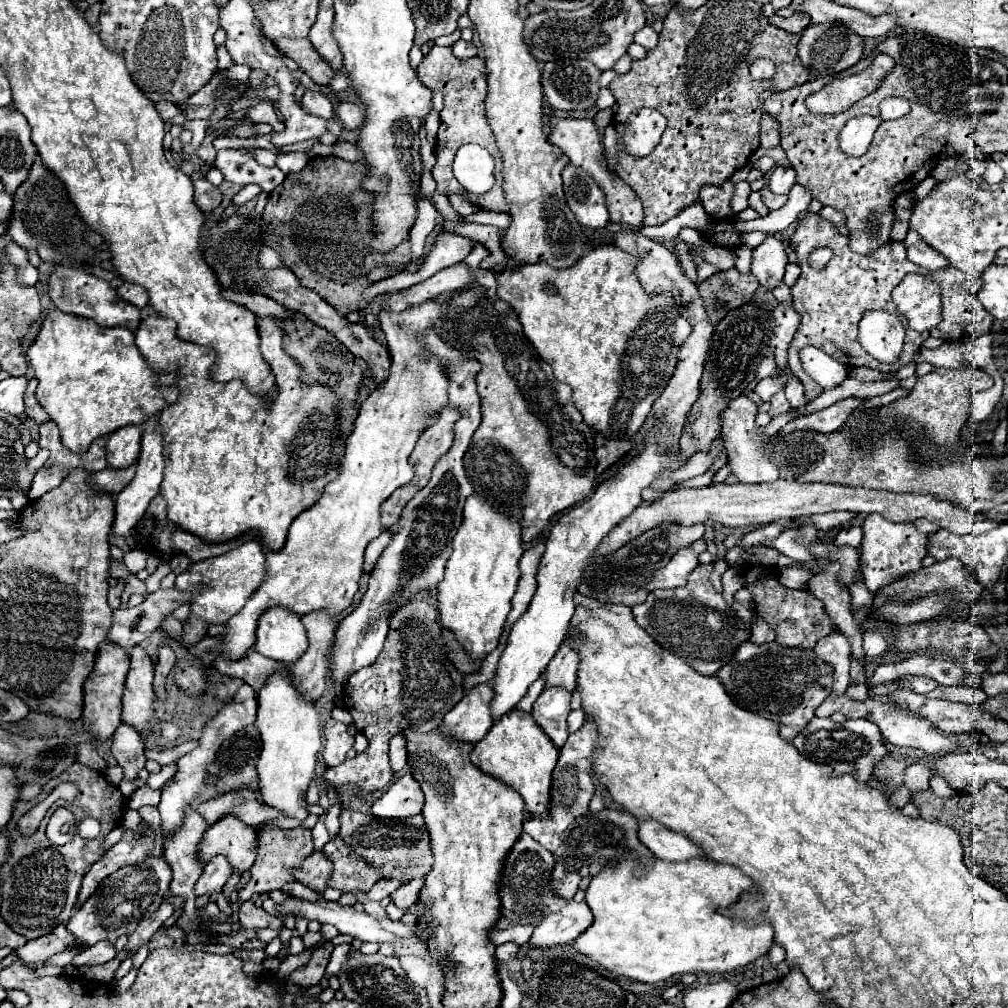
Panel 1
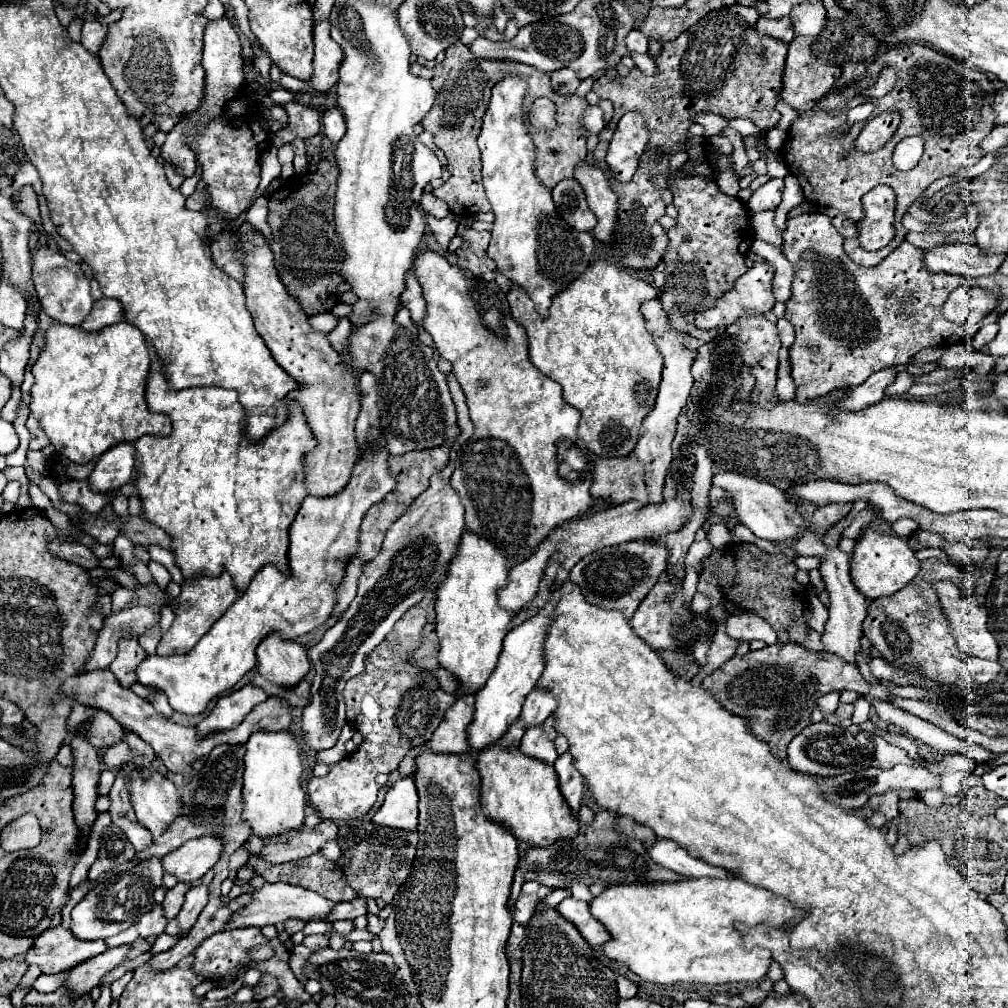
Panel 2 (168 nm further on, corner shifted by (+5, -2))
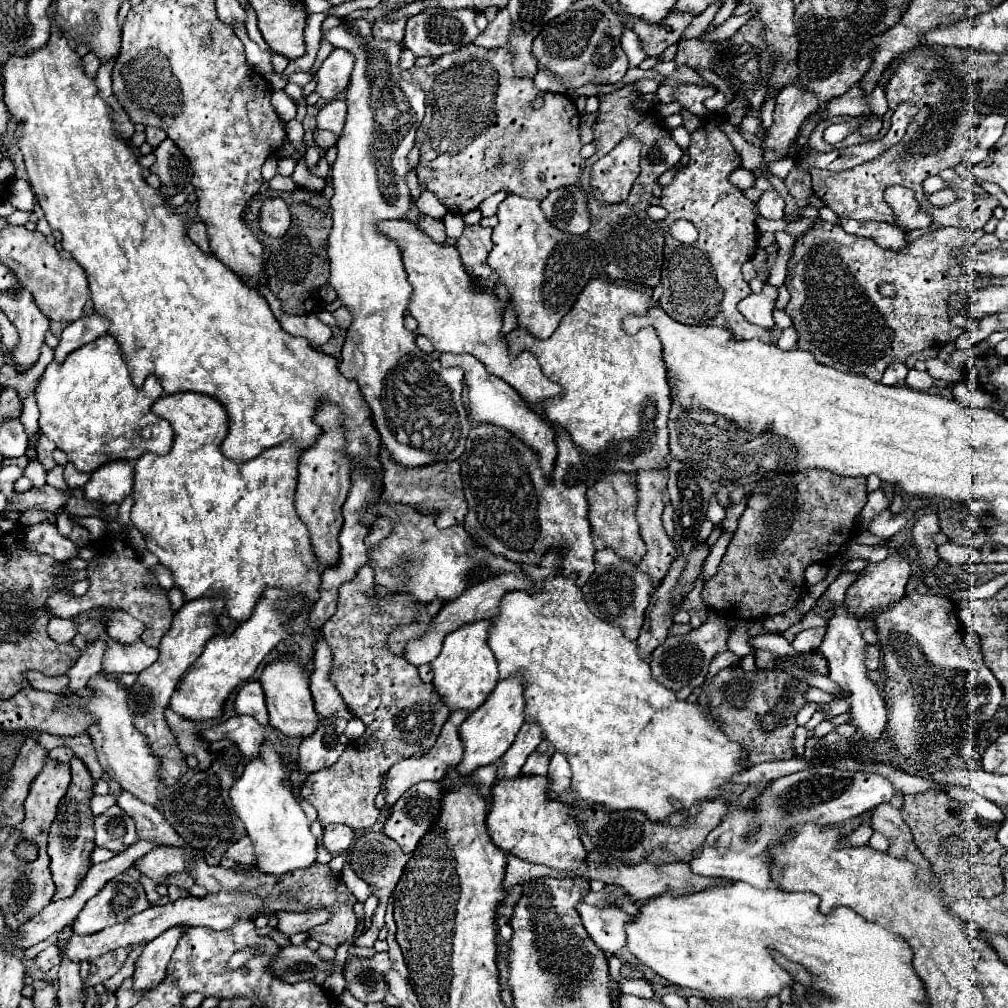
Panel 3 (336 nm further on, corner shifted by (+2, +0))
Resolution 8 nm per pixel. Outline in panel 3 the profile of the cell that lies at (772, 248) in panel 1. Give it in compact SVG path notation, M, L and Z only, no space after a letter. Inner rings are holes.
M766 283L760 295L750 295L750 297L742 299L738 303L738 309L750 323L760 325L760 327L772 331L774 325L776 325L774 317L772 317L776 299L778 299L778 289Z

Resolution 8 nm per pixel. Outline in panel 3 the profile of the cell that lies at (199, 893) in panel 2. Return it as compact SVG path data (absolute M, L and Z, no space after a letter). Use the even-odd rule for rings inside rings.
M172 927L152 939L136 959L134 969L134 991L152 991L166 977L166 965L174 953L178 939L186 927Z

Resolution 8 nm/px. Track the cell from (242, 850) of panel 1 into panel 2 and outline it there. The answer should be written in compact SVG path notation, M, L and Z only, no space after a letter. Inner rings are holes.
M217 835L197 837L183 843L179 849L167 853L161 863L163 869L183 883L193 883L203 877L221 857L225 843Z

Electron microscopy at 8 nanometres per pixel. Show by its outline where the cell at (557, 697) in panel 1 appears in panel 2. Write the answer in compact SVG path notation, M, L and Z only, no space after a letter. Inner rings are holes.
M541 725L529 727L525 731L525 737L521 739L521 751L529 757L539 757L549 765L553 765L557 759L557 749Z

